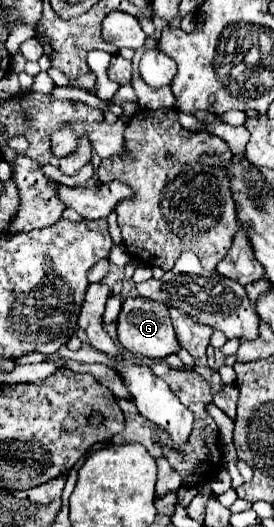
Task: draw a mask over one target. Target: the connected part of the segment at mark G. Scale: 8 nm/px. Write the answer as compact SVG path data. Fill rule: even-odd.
M126 298L124 300L122 312L118 316L118 340L132 354L152 358L152 360L162 360L180 350L166 304L158 304L156 300L152 302L146 298Z

